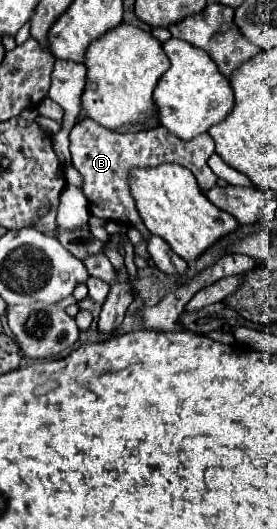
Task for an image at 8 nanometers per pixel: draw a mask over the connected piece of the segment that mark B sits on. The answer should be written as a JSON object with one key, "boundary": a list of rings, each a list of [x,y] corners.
{"boundary":[[[86,119],[76,123],[70,131],[70,153],[72,153],[72,165],[80,171],[84,177],[82,191],[90,203],[90,213],[96,217],[102,217],[106,221],[118,221],[126,227],[132,227],[140,223],[140,215],[136,211],[136,205],[132,203],[132,195],[128,191],[128,171],[134,167],[148,167],[158,163],[178,163],[190,169],[202,189],[216,185],[216,175],[208,167],[208,157],[214,153],[214,141],[208,133],[198,135],[190,141],[182,141],[164,127],[156,127],[144,133],[114,133],[106,127],[100,127],[98,123],[92,123],[92,119]]]}

